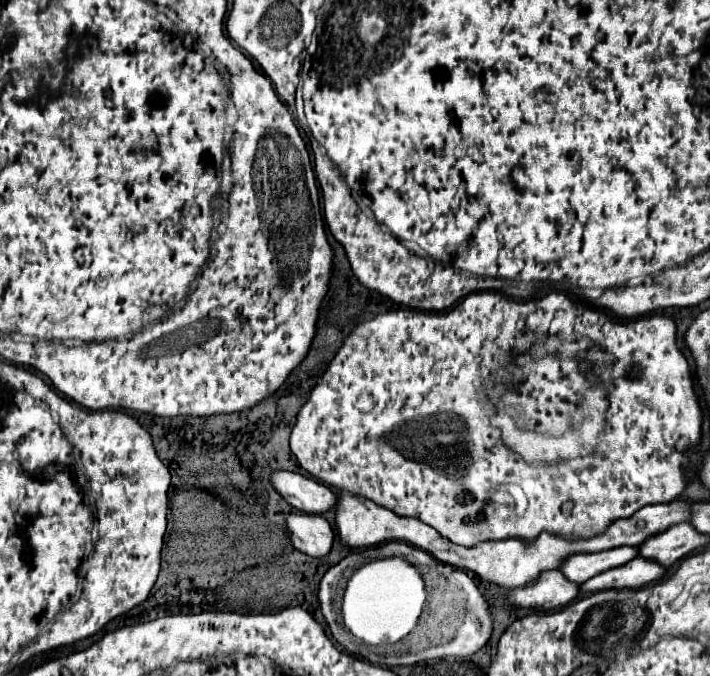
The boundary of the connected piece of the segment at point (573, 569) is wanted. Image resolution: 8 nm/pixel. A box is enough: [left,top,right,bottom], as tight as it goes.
[559,547,637,583]

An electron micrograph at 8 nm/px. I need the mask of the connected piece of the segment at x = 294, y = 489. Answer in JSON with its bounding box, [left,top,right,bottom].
[269,471,335,513]

